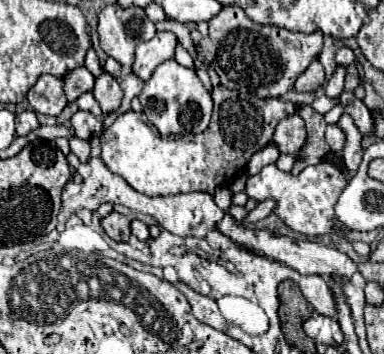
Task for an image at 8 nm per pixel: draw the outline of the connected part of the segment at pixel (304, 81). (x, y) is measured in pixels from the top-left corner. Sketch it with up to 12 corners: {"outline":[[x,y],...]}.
{"outline":[[315,61],[295,81],[297,91],[317,91],[325,81],[323,65]]}

